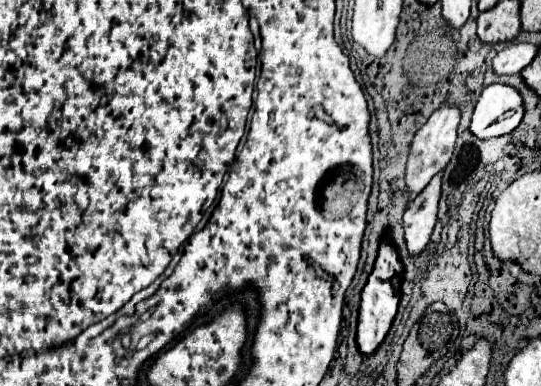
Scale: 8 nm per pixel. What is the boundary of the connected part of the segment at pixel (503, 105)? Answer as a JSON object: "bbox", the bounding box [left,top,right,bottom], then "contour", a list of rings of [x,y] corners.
{"bbox":[468,84,524,140],"contour":[[[490,84],[478,96],[468,130],[480,140],[490,140],[512,132],[522,116],[524,104],[518,90],[506,84]]]}

